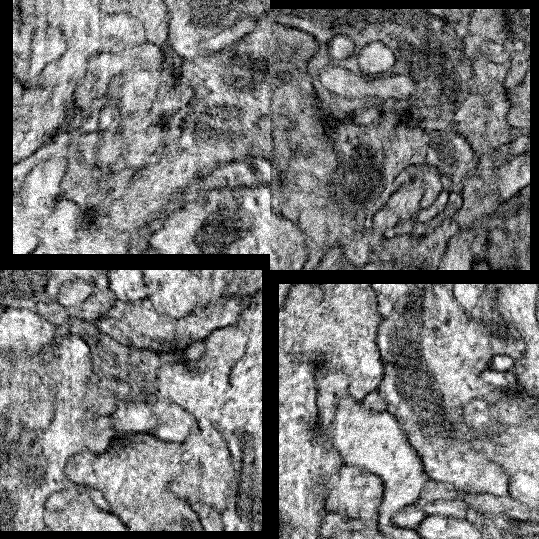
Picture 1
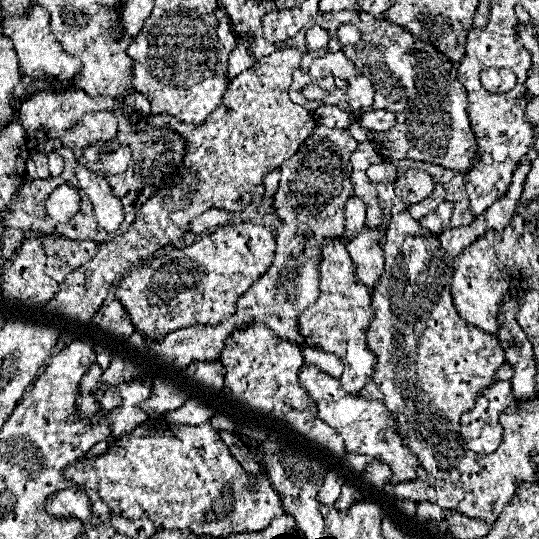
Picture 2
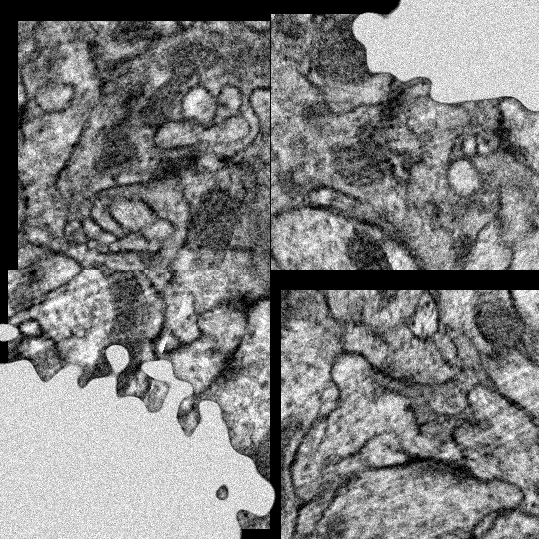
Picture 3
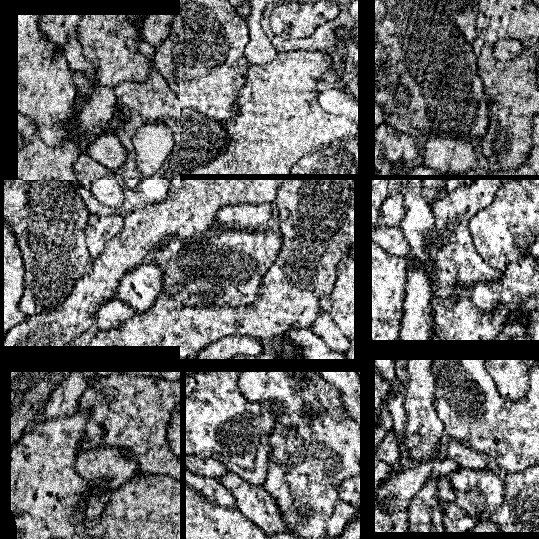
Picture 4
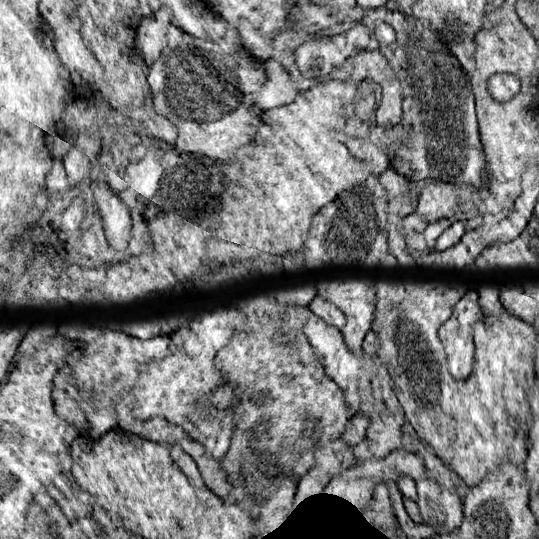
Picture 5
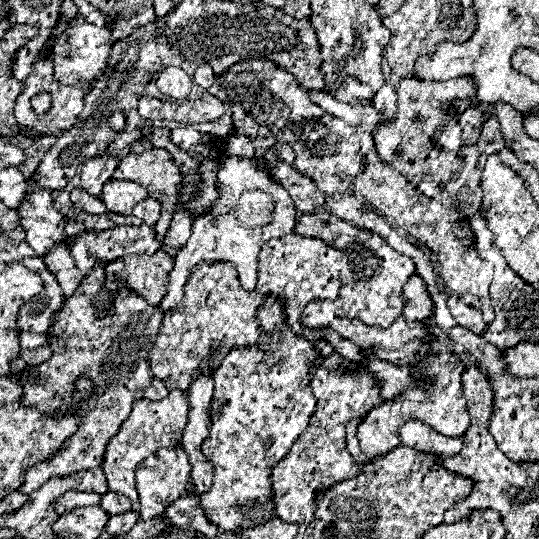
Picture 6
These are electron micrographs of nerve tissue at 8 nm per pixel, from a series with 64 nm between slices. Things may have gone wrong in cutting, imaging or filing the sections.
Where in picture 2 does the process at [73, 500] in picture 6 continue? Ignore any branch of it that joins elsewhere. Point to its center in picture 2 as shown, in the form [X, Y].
[417, 491]

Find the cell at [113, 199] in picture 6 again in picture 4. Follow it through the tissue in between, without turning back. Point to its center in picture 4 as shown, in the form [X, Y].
[450, 156]

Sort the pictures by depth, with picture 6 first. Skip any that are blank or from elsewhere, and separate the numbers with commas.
6, 1, 3, 2, 5, 4

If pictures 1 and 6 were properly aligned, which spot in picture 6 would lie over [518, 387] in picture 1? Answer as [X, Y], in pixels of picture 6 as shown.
[15, 367]

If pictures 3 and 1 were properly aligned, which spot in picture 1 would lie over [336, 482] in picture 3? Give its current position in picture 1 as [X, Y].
[188, 485]

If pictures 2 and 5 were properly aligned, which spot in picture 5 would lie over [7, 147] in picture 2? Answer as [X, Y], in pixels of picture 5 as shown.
[25, 147]

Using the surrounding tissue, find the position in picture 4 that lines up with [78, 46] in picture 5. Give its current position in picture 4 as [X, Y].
[79, 52]

